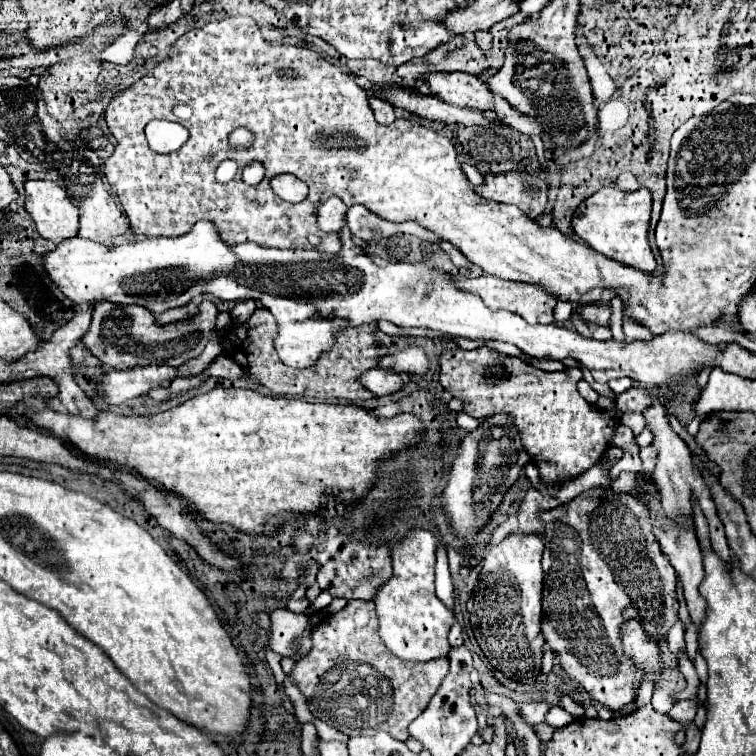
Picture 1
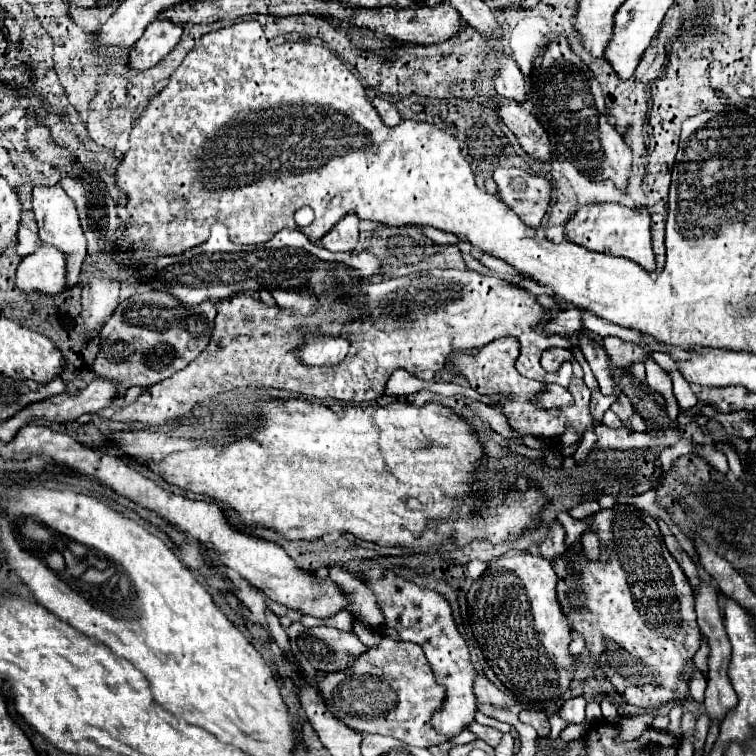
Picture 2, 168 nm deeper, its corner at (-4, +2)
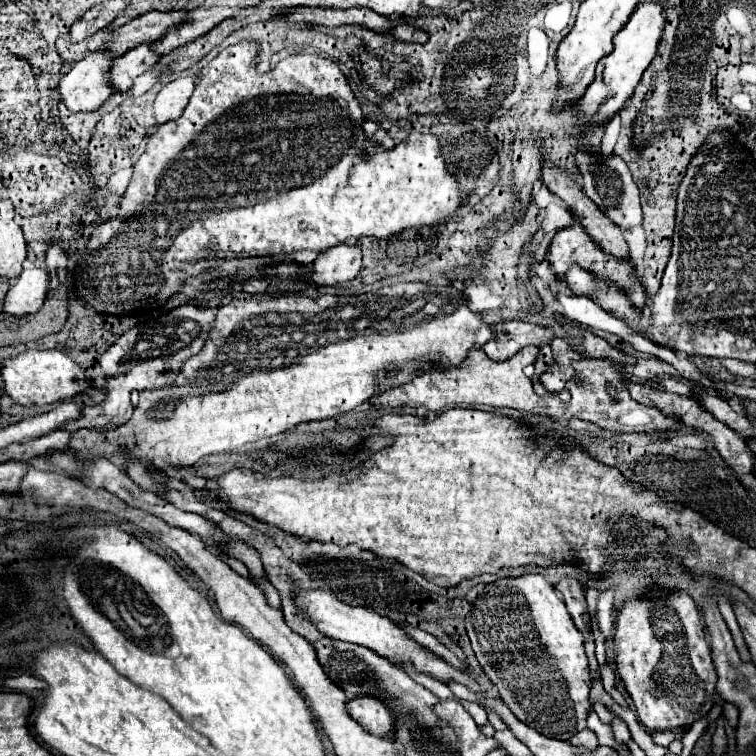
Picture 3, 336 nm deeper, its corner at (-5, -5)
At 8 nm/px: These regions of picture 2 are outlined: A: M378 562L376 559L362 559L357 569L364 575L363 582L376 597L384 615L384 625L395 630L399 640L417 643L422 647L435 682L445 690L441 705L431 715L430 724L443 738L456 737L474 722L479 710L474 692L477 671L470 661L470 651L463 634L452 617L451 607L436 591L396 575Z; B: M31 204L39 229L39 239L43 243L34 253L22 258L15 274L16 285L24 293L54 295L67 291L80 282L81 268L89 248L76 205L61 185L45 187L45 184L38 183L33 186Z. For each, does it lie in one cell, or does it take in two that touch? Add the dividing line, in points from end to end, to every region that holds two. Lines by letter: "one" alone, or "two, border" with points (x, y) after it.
A: one
B: two, border (42, 243), (55, 246), (65, 254), (67, 288)

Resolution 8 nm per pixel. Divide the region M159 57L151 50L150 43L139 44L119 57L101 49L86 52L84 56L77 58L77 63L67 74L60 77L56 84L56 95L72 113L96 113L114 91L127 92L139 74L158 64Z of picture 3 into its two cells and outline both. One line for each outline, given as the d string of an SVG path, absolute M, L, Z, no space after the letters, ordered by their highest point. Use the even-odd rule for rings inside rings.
M150 43L139 44L126 54L116 57L108 71L108 85L113 91L127 92L135 78L159 62L158 55L151 50Z
M97 49L93 52L86 52L75 66L71 67L67 74L60 77L59 83L56 84L56 95L66 108L72 113L96 113L113 94L112 87L108 85L108 71L111 63L116 56L107 53L107 50Z

